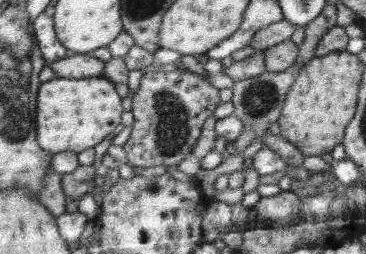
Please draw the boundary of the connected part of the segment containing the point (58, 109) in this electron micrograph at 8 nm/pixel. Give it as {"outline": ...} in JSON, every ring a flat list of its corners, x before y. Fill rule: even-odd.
{"outline":[[105,76,85,79,54,79,42,85,40,91,39,110,37,111,38,139,40,145,55,154,65,151,82,153,100,145,104,139,108,139,123,123,123,115,126,111,122,105,122,97,116,91,116,82,110,81]]}

